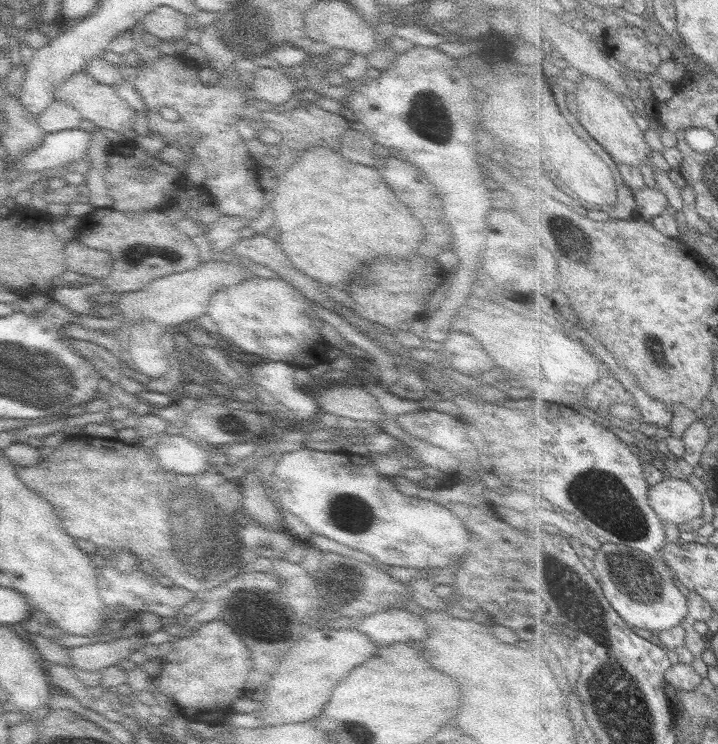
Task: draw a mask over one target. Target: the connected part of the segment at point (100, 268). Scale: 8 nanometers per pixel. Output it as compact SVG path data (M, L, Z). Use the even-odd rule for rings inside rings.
M73 238L65 246L65 259L68 270L89 276L94 281L106 279L112 271L113 258L109 252L97 248L90 248Z

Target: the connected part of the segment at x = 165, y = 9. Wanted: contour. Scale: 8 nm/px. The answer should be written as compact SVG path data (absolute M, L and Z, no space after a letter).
M159 6L149 12L141 24L145 32L149 32L162 41L174 42L187 36L187 15L171 6Z

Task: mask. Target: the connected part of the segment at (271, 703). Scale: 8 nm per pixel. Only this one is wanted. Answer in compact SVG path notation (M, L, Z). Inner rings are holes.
M308 628L302 638L292 646L284 656L282 666L268 684L262 710L256 709L257 717L270 725L292 725L290 722L304 722L318 718L324 710L324 704L330 700L336 684L350 674L356 666L372 658L376 644L364 632L356 630L334 630L334 628Z

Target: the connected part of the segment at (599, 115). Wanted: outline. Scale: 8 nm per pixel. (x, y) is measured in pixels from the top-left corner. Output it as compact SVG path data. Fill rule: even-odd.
M589 76L584 79L582 88L583 90L576 92L573 105L588 133L610 152L620 166L628 165L640 169L643 164L650 165L654 156L653 149L646 142L644 130L638 126L623 98L615 94L605 82Z

